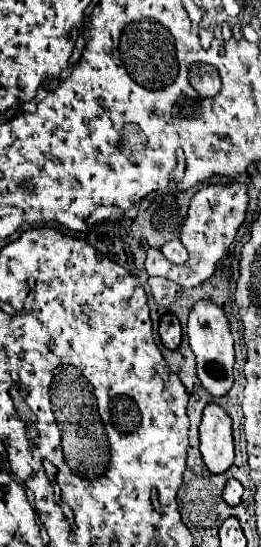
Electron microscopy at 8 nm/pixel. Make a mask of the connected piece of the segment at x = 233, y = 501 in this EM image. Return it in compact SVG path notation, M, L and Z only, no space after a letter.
M228 479L226 487L224 487L224 493L222 493L222 499L228 503L228 505L238 505L240 503L240 497L242 497L242 483L236 481L236 479Z

